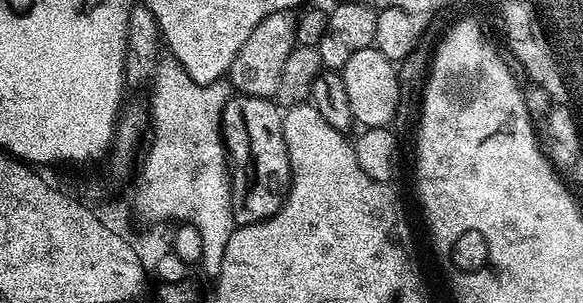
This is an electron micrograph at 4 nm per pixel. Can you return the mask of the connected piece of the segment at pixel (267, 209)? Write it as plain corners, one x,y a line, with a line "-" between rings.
251,97
251,107
255,107
255,121
261,125
261,145
255,139
255,155
257,157
257,171
259,177
255,177
255,193
253,197
243,197
245,193
233,195
233,223
234,226
258,225
260,221
266,221
273,217
283,207
286,195
289,194
289,180
293,178
291,163
287,155
287,143
283,139
283,109
276,100
268,97

